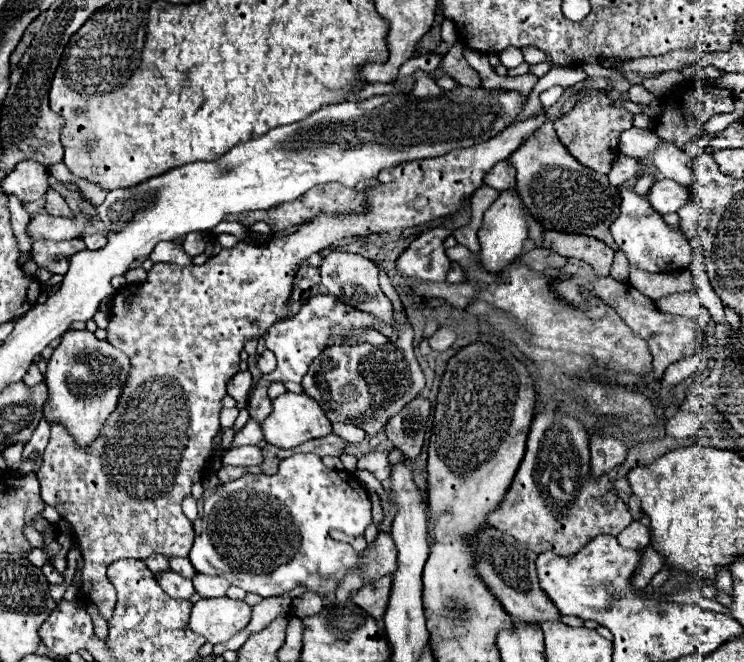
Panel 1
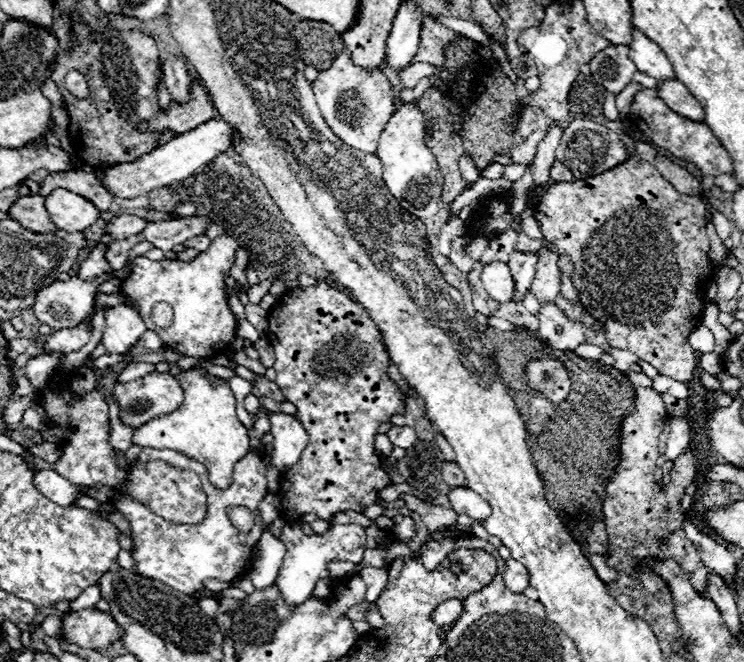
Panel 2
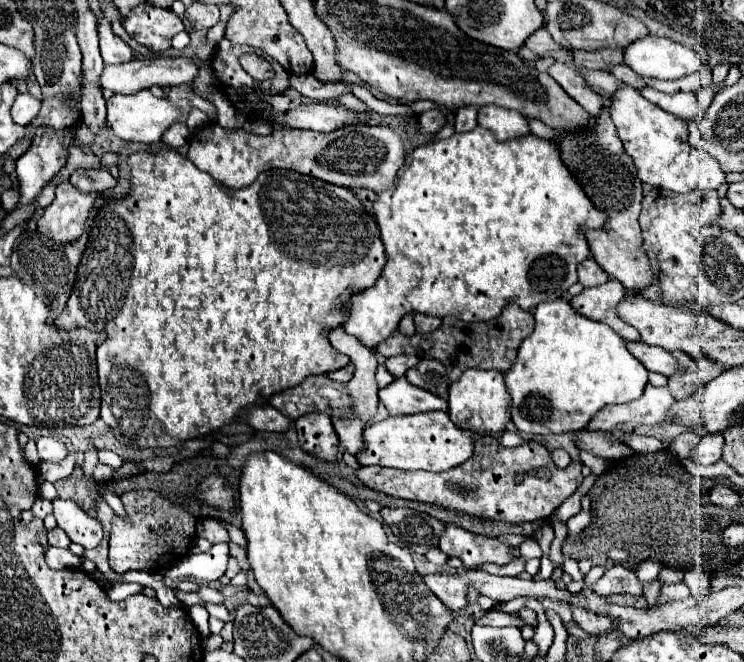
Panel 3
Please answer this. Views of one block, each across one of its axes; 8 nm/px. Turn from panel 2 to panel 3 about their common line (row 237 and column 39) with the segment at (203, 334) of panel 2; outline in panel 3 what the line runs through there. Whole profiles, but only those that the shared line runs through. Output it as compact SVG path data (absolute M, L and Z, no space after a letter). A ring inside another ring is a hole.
M69 181L59 184L54 202L44 210L38 220L40 234L48 236L54 242L76 240L84 230L84 222L94 200L96 194L84 194Z

